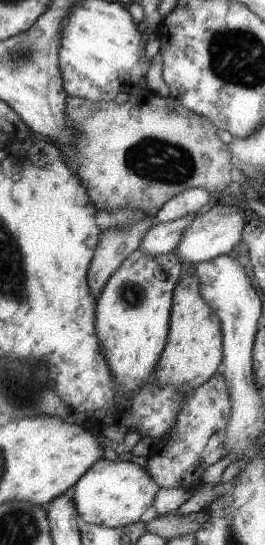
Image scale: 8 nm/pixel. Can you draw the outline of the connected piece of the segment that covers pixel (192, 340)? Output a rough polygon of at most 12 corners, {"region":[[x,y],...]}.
{"region":[[187,271],[175,289],[162,387],[194,392],[222,370],[221,318]]}

